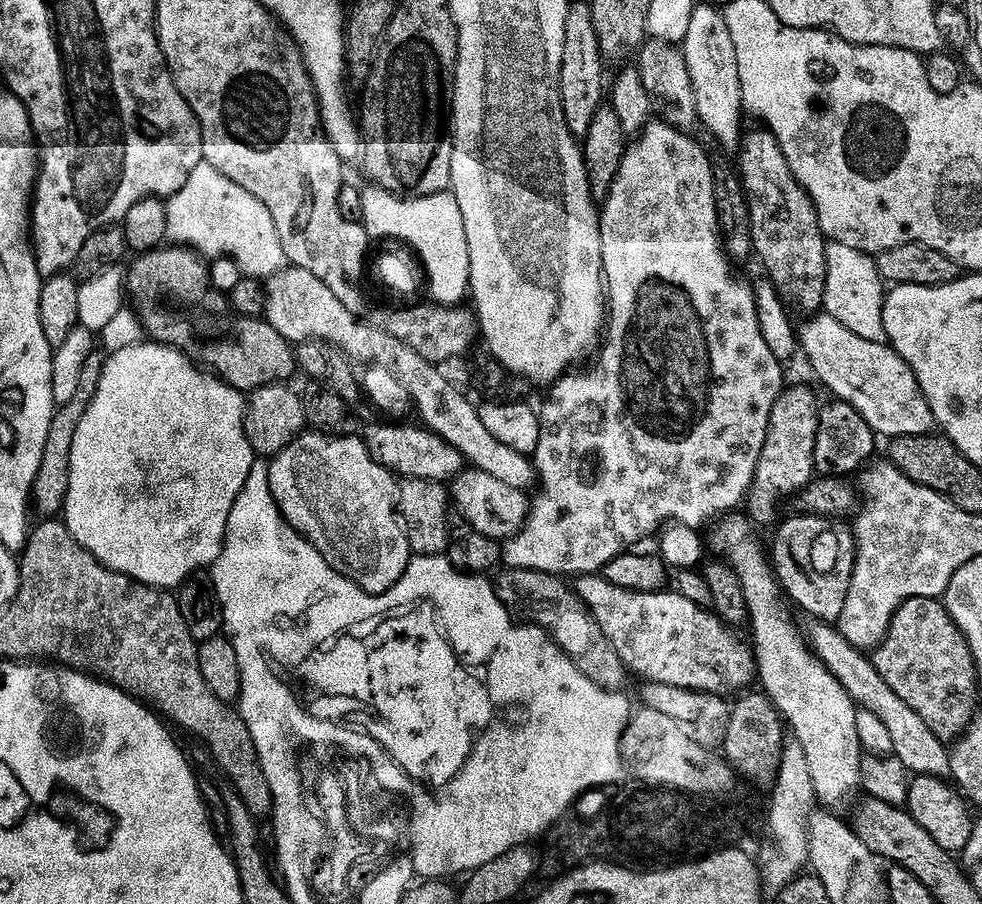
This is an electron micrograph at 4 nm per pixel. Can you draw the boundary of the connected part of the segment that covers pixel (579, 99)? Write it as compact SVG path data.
M573 3L566 14L566 34L562 42L562 66L560 67L560 97L562 98L562 114L566 118L566 126L572 135L582 138L588 130L590 130L590 118L594 118L594 114L602 106L600 95L605 95L606 82L604 86L604 67L605 61L600 55L600 47L598 46L598 34L594 30L594 22L592 21L592 10L587 3Z

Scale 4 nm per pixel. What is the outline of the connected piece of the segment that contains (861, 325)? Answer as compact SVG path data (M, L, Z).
M837 240L827 241L826 250L826 289L823 291L823 311L829 312L846 330L854 330L870 342L885 339L882 312L886 288L877 270L875 259L856 247L846 246Z

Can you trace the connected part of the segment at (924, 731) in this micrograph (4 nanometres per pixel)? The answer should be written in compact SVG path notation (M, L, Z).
M812 622L809 625L806 640L812 651L828 667L830 674L834 674L834 678L844 687L853 704L870 710L870 714L878 714L890 734L891 755L894 759L909 773L947 777L949 749L945 741L939 740L934 730L930 730L930 726L926 726L926 722L922 722L922 718L918 718L918 714L914 714L914 710L910 710L910 706L906 706L906 702L902 702L902 698L898 698L898 694L894 694L894 690L890 690L886 682L882 682L871 659L861 649L846 642L839 629L831 623Z

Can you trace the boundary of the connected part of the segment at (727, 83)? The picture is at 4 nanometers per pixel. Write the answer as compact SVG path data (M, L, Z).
M697 3L690 14L690 26L682 41L686 66L690 70L690 82L696 92L697 105L712 104L712 132L725 144L735 149L742 135L740 116L740 83L738 82L738 58L734 58L734 42L730 42L730 30L726 30L723 11L719 7Z

